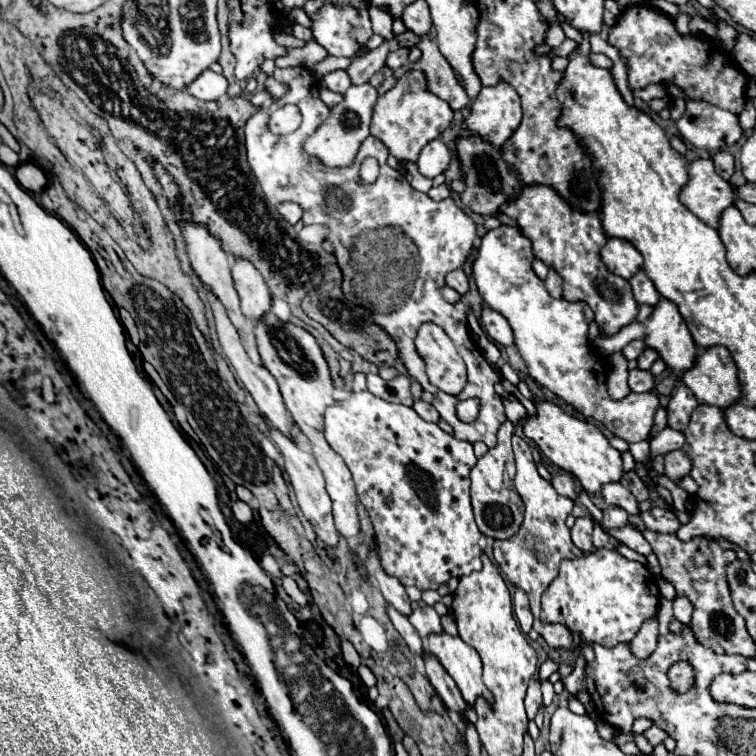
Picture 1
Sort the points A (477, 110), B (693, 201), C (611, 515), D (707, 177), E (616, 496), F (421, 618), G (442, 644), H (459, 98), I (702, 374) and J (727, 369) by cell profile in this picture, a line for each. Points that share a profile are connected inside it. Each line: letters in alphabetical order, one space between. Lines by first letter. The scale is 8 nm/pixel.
A
B D
C
E
F
G
H
I J

